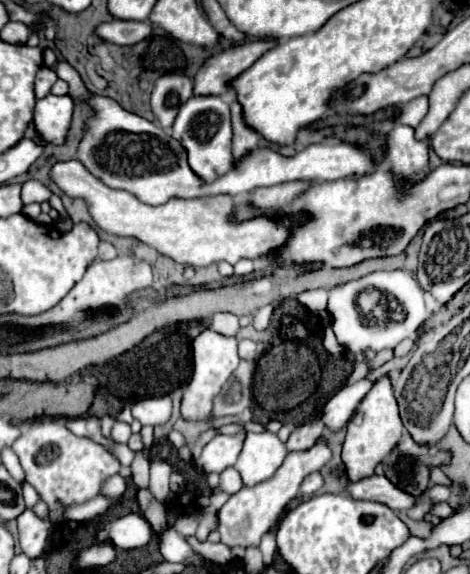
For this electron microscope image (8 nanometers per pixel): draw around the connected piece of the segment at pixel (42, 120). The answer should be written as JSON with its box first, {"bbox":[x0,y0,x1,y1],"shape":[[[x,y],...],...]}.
{"bbox":[34,95,72,145],"shape":[[[48,95],[36,101],[34,109],[34,127],[40,141],[48,145],[64,145],[68,129],[72,123],[72,97],[70,95]]]}

